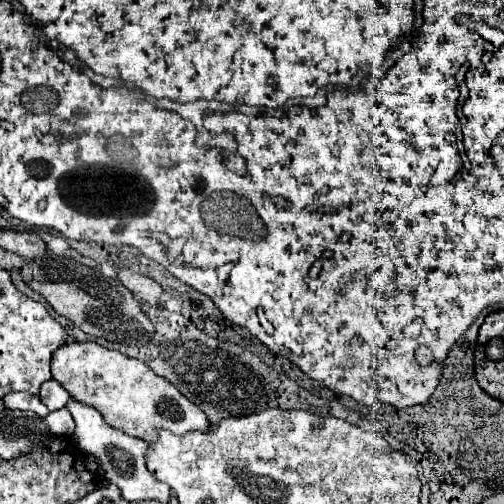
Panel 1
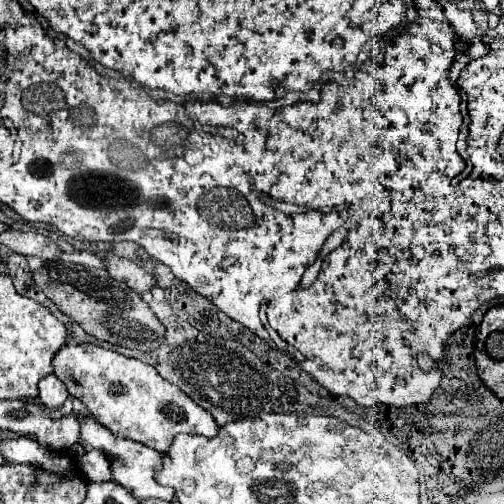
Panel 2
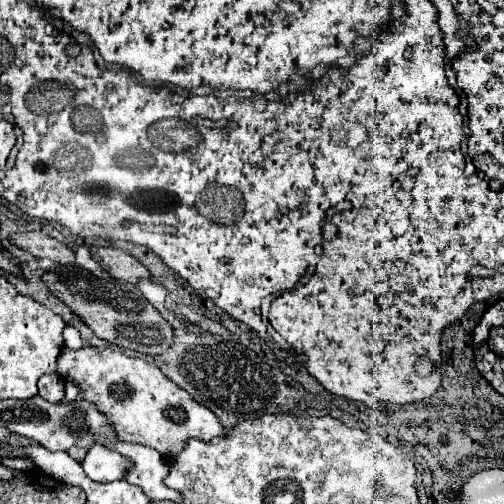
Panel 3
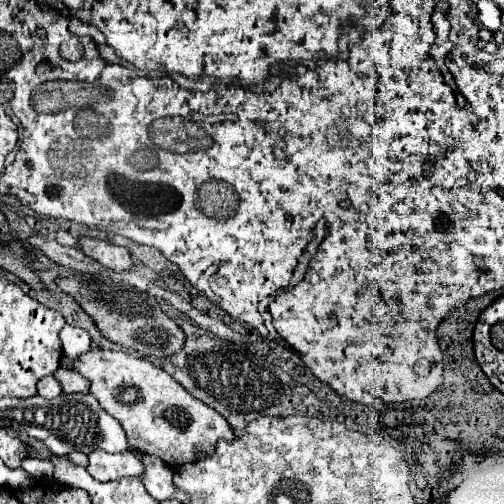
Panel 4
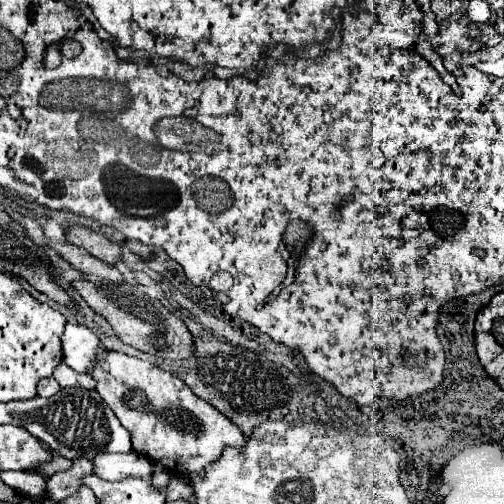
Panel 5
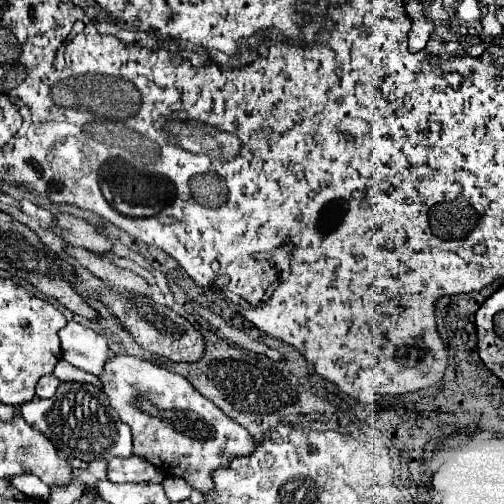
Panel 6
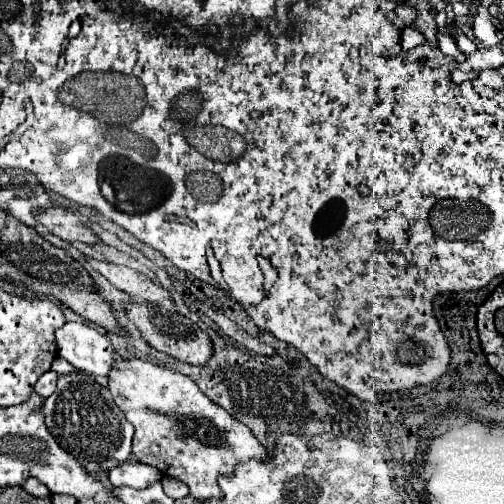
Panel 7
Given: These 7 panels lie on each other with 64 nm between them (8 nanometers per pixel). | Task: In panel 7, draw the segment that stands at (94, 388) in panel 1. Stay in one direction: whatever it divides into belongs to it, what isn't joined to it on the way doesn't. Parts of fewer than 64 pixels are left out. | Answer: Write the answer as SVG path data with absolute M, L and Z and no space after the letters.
M140 358L116 360L112 364L112 372L108 374L108 390L114 396L114 404L122 410L126 420L136 430L132 442L134 456L144 464L152 464L164 476L180 478L190 488L190 494L194 498L202 500L220 498L220 486L216 484L218 474L232 476L232 468L236 468L236 464L250 458L268 456L268 450L256 440L256 436L242 422L234 420L234 416L230 416L224 408L220 408L208 396L204 396L200 388L184 374L178 374L174 370L168 370L164 366Z

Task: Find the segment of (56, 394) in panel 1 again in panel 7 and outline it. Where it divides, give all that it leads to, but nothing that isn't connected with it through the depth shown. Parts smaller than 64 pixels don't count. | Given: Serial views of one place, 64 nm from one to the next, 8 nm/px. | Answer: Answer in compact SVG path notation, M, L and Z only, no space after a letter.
M52 370L46 372L44 376L40 376L36 382L36 394L42 398L48 398L56 390L56 380L58 380L58 374Z

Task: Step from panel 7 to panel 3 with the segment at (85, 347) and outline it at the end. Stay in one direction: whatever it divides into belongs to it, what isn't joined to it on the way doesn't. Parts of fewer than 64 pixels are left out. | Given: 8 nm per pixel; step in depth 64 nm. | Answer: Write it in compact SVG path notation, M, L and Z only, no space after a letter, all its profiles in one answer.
M66 326L64 328L64 346L68 346L68 348L72 348L72 350L78 350L78 348L82 348L86 342L80 338L80 332L76 330L76 328L72 328L72 326Z

